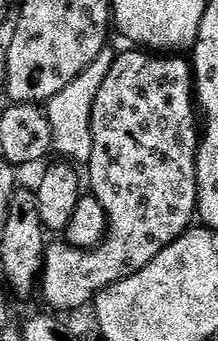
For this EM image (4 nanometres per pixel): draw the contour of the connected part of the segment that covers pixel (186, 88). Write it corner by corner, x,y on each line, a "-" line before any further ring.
145,49
129,50
133,51
121,51
120,54
116,56
114,63
111,65
111,69
107,73
107,77
103,77
103,85
99,85
99,93
95,97
95,105
91,109
93,144
91,145
91,157
87,161
87,167
89,167
89,183
87,179
87,187
94,197
97,198
99,205
103,205
109,225
105,232
105,238
102,239
98,247
82,249
73,247
64,241
58,241
58,243
50,242
48,246
46,246
45,267
41,270
41,278
39,280
39,295
42,295
42,297
54,307
54,309
52,308
54,312
62,311
62,313
68,313
80,307
90,306
100,291
107,289
111,285
115,285
115,281
123,281
127,277
139,273
139,269
143,269
143,265
147,265
152,259
159,257
159,253
163,253
163,249
167,249
167,245
171,245
177,238
190,230
192,223
189,222
194,222
197,214
199,115
195,110
193,68
190,60
185,57
166,57
164,54
150,53

